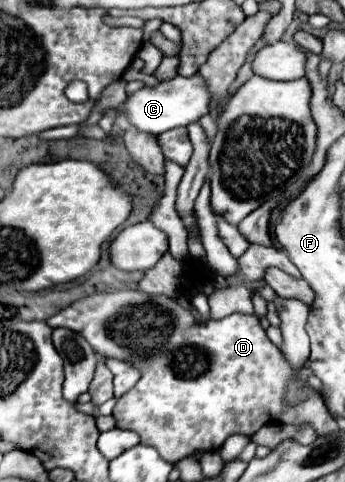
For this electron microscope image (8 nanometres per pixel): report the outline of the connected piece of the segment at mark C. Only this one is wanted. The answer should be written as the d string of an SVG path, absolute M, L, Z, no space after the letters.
M195 73L193 77L175 77L169 81L161 81L157 87L151 87L151 89L147 89L147 87L139 89L137 93L127 97L121 113L139 131L165 133L169 129L195 123L203 115L207 115L209 99L211 99L211 95L209 95L205 79L199 73Z

